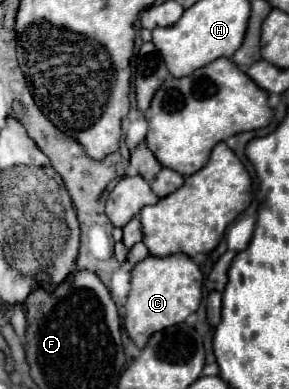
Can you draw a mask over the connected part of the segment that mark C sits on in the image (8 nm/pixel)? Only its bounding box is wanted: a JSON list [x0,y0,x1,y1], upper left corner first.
[125,255,203,349]

